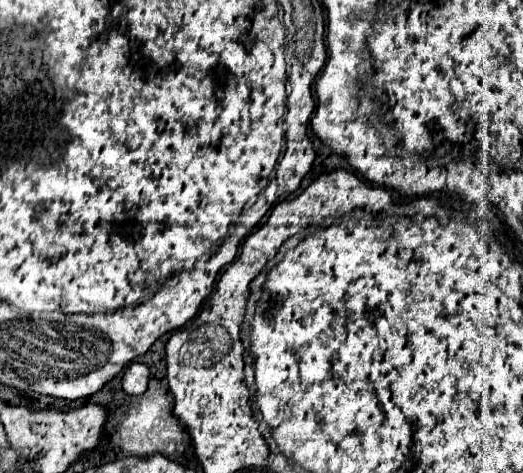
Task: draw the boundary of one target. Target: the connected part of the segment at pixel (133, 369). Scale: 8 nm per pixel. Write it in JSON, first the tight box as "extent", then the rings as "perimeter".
{"extent":[122,362,148,394],"perimeter":[[[140,362],[128,364],[122,376],[122,386],[128,394],[144,394],[148,386],[148,368]]]}

